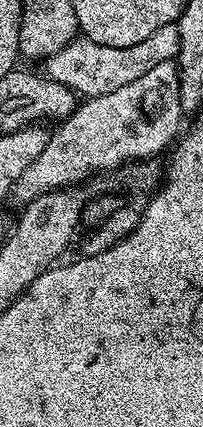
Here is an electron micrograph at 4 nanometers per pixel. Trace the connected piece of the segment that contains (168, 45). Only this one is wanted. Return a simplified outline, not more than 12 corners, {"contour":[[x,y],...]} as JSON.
{"contour":[[179,25],[137,46],[76,38],[45,62],[76,97],[113,94],[179,54]]}

